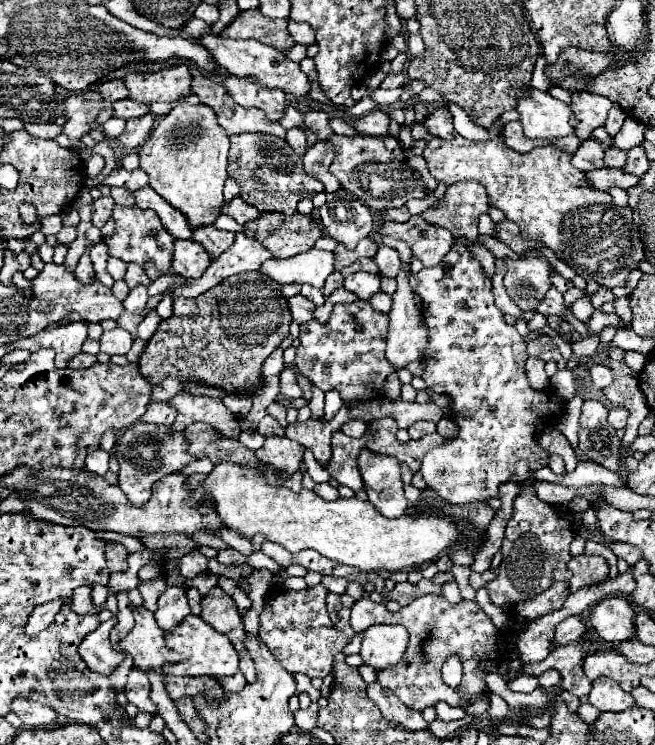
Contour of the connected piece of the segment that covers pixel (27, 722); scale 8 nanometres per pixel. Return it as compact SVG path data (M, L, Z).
M14 698L12 700L12 712L22 720L26 728L38 728L52 724L56 720L56 712L48 706L42 706L38 702L30 702L26 698Z

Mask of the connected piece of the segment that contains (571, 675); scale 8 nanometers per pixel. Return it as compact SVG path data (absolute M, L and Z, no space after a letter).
M578 640L568 646L558 646L554 648L546 660L538 664L528 664L522 666L520 672L528 672L534 676L540 676L544 670L558 670L562 676L562 688L576 694L576 696L586 696L590 692L590 682L582 672L584 656L588 654L592 642L590 640Z

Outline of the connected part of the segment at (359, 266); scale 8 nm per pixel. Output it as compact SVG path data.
M362 258L360 262L356 262L356 264L348 266L348 268L344 268L344 270L342 270L342 274L344 274L344 276L348 276L348 274L358 272L358 270L366 270L366 272L378 272L378 266L374 264L374 260L372 260L372 258Z

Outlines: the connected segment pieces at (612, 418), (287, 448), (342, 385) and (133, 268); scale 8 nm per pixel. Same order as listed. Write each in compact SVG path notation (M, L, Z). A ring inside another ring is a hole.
M612 408L610 410L610 414L608 414L608 422L610 422L610 426L612 428L624 428L626 426L626 418L628 418L628 410L624 410L624 408Z
M266 436L264 446L256 450L256 458L262 464L272 466L276 472L280 472L280 480L288 480L292 478L292 474L300 468L300 460L302 460L304 448L286 438L286 436Z
M356 300L352 304L336 304L328 324L320 324L316 319L300 324L300 346L296 348L294 366L300 370L300 374L310 378L310 382L314 382L320 390L326 392L330 388L336 388L344 402L374 400L382 396L382 386L386 376L396 370L384 356L386 338L388 338L388 316L374 310L368 300Z
M130 262L128 268L126 268L126 274L124 274L124 282L126 282L130 288L134 288L134 286L138 286L138 284L148 286L148 284L150 284L150 278L144 274L144 270L142 270L140 266L136 266L134 262Z

